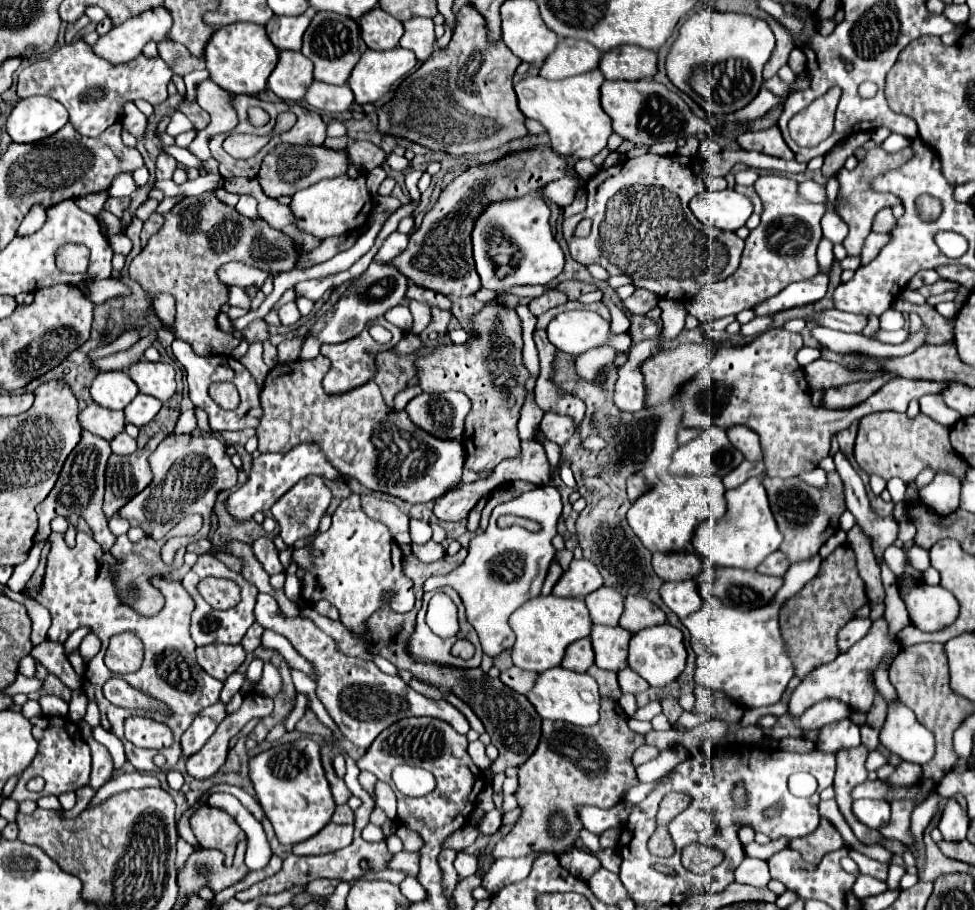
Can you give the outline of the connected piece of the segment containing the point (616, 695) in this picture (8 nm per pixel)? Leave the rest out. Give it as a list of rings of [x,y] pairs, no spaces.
[[[593,665],[587,673],[597,679],[597,683],[599,683],[599,693],[601,693],[603,697],[609,697],[609,699],[615,699],[615,701],[621,699],[623,693],[621,693],[621,687],[619,687],[619,681],[617,681],[617,673],[613,673],[613,671],[603,671],[603,669],[595,667],[595,665]]]

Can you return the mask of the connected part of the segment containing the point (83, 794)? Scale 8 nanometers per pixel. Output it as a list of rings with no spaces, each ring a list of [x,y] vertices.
[[[88,785],[77,790],[77,802],[75,807],[71,810],[64,810],[63,817],[68,819],[77,817],[77,815],[79,815],[83,810],[86,809],[89,801],[92,799],[95,793],[96,792],[93,791],[93,789],[91,789]]]

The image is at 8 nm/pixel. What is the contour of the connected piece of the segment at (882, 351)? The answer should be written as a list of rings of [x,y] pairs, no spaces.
[[[923,325],[915,337],[907,339],[901,345],[889,345],[889,343],[881,343],[877,339],[865,337],[865,335],[855,335],[855,333],[841,333],[841,331],[833,331],[827,327],[813,327],[811,335],[827,349],[835,351],[835,353],[863,353],[863,355],[873,355],[873,357],[901,357],[907,353],[913,353],[917,347],[927,345],[927,335],[929,335],[929,327]]]

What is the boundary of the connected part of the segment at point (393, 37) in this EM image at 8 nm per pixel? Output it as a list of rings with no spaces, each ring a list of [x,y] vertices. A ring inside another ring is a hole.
[[[379,7],[365,13],[359,21],[359,27],[369,49],[395,49],[403,35],[403,23]]]

